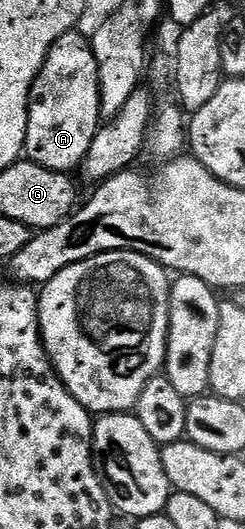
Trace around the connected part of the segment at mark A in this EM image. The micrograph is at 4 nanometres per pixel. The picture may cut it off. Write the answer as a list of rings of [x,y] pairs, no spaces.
[[[63,38],[51,48],[38,77],[30,87],[25,159],[53,172],[73,173],[94,141],[100,127],[98,67],[89,47],[78,48],[74,38]]]

